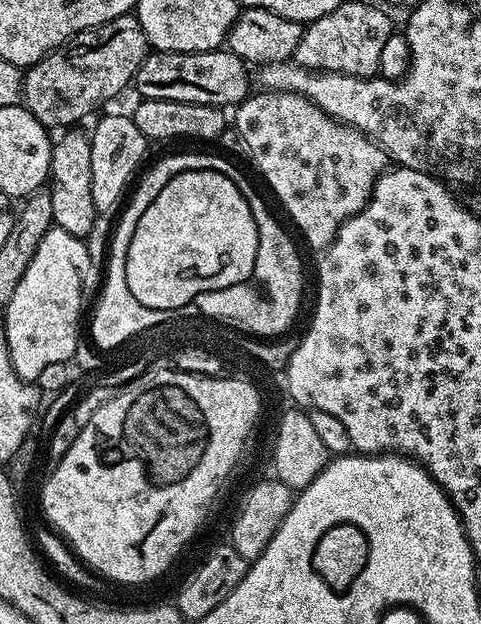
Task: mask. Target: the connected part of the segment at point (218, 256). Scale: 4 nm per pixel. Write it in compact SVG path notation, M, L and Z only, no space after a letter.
M182 174L146 210L146 218L142 218L138 234L134 234L134 246L130 246L130 290L142 302L150 302L150 306L193 303L204 292L228 288L249 278L256 264L257 247L258 233L254 231L254 222L250 222L250 210L246 210L246 202L238 198L238 190L226 178L218 178L218 174Z

